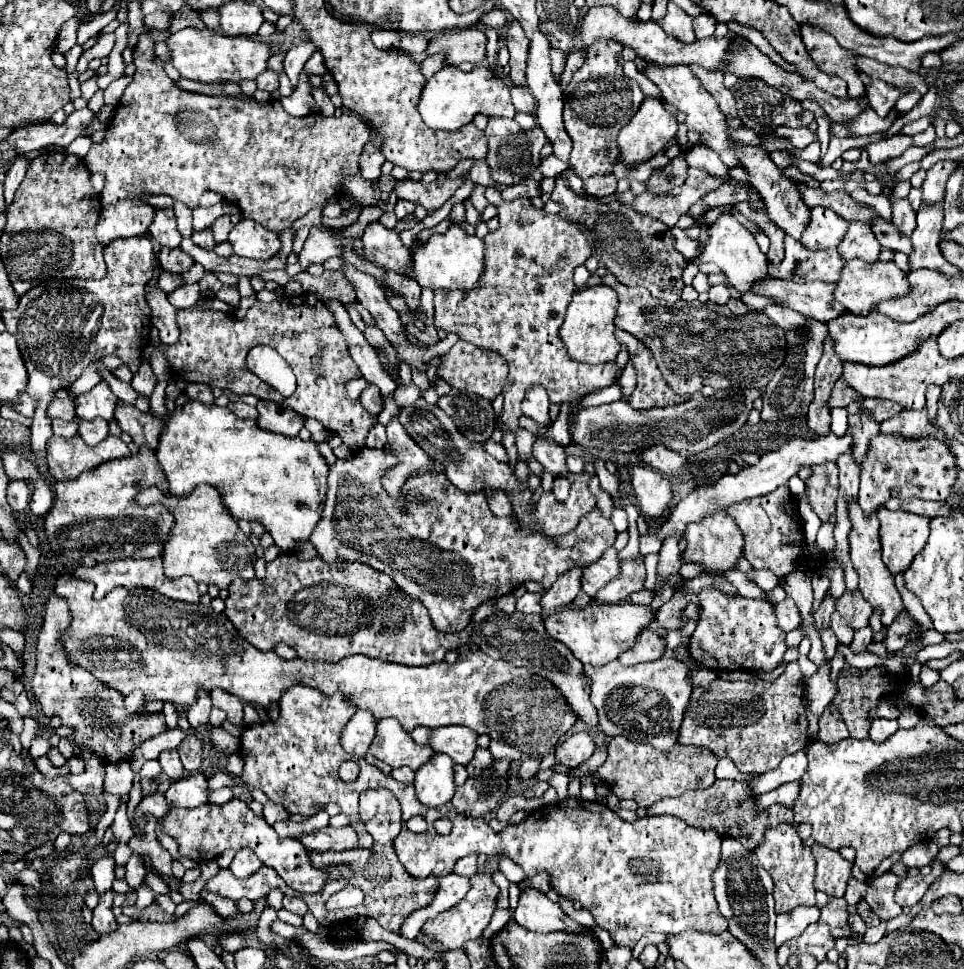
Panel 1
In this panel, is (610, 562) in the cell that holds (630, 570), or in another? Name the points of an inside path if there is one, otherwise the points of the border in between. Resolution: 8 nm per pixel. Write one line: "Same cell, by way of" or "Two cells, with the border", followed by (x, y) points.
Two cells, with the border (593, 599), (605, 585), (619, 577), (622, 560)

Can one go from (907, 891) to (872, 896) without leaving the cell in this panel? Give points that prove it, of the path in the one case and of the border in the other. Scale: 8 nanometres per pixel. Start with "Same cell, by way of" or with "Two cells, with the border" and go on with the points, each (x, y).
Two cells, with the border (898, 882), (898, 887), (895, 889), (894, 892), (894, 900), (905, 911)

